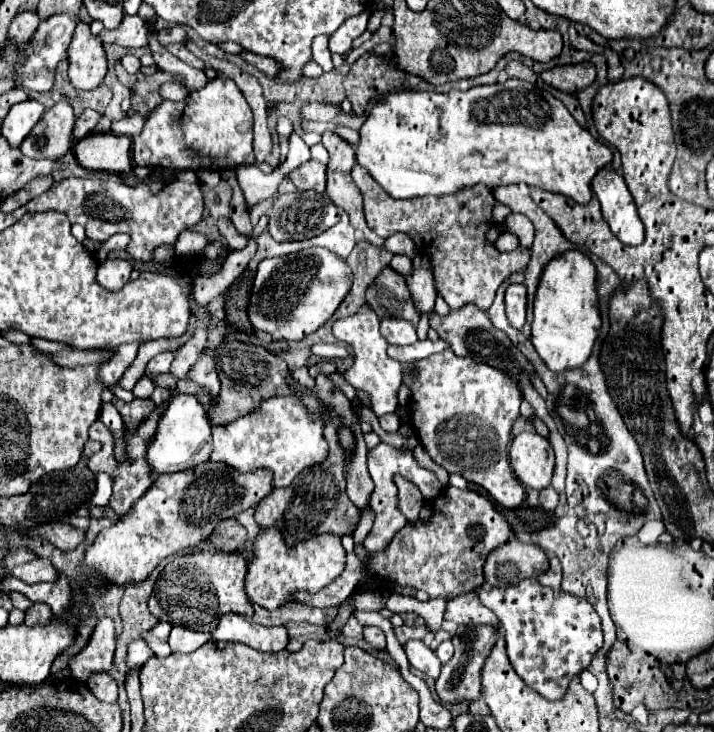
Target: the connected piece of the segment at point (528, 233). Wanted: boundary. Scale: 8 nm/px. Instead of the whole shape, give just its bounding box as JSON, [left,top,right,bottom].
[501,214,533,248]

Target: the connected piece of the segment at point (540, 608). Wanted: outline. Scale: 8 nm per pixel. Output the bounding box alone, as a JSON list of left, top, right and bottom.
[477,578,603,700]

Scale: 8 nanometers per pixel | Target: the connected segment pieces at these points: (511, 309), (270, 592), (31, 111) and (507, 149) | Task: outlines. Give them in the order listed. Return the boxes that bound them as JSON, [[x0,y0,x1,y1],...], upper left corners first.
[[505,284,527,328],[245,528,345,610],[1,100,45,148],[357,78,613,204]]

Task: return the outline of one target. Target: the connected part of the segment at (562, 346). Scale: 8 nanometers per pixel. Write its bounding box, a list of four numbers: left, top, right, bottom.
[531,250,601,374]

